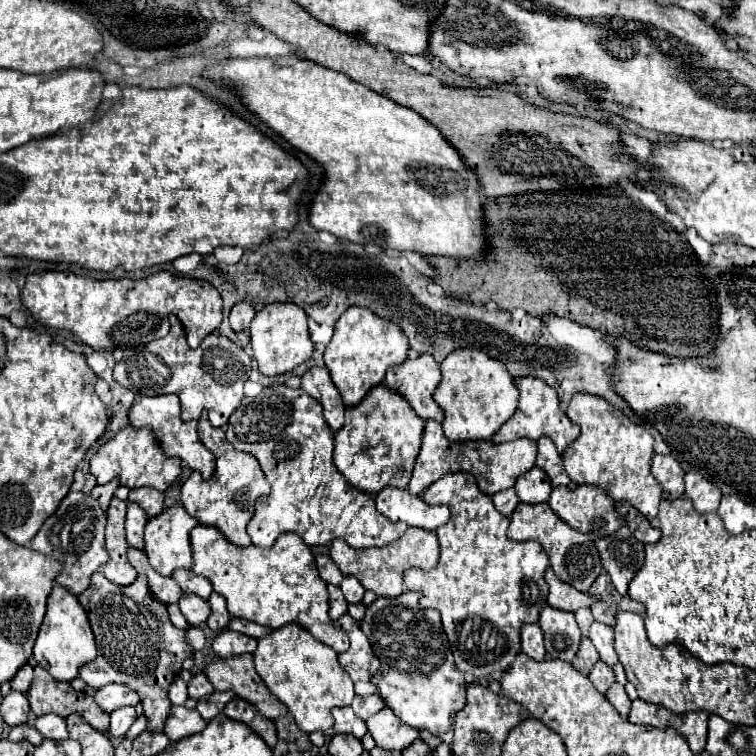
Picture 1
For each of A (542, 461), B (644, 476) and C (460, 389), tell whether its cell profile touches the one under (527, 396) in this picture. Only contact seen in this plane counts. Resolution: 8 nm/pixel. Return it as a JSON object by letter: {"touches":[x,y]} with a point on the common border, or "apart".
{"A":{"touches":[551,440]},"B":{"touches":[579,431]},"C":{"touches":[512,414]}}

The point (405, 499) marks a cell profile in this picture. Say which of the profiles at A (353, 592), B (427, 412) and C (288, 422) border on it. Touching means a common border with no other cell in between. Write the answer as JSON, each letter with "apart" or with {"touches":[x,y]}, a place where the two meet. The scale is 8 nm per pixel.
{"A":"apart","B":"apart","C":{"touches":[386,516]}}

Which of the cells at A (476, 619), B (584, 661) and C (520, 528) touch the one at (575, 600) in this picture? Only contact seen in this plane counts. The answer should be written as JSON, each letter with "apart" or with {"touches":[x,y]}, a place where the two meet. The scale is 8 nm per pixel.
{"A":{"touches":[547,584]},"B":"apart","C":{"touches":[565,582]}}

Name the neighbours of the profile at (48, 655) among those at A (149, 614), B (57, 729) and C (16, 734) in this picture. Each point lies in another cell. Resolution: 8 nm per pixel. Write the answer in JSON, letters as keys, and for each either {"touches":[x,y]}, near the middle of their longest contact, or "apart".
{"A":{"touches":[92,633]},"B":"apart","C":"apart"}

